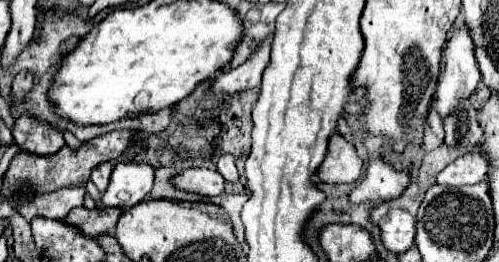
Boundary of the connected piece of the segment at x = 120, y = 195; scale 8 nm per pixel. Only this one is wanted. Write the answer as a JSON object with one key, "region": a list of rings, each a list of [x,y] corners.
{"region":[[[118,163],[102,199],[108,207],[128,209],[148,197],[152,183],[154,169],[148,163]]]}

